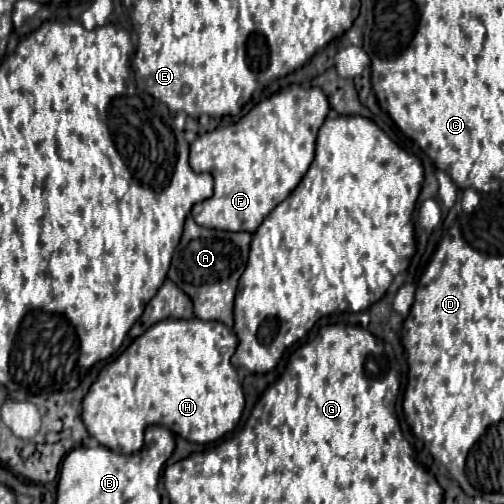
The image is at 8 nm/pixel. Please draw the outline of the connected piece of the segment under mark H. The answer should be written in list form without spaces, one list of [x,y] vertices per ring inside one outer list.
[[[190,318],[190,320],[164,320],[154,324],[140,338],[136,338],[118,360],[110,362],[100,372],[98,380],[86,394],[82,402],[82,420],[90,436],[94,436],[102,446],[118,454],[136,454],[144,446],[146,428],[154,424],[166,426],[174,434],[194,444],[210,444],[220,440],[224,434],[230,434],[238,426],[240,416],[244,412],[244,392],[238,374],[230,362],[236,348],[238,348],[236,334],[220,322],[204,322],[200,318]]]

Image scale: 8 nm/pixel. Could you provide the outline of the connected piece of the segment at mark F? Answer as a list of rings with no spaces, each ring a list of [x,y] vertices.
[[[290,86],[258,102],[238,122],[198,136],[190,146],[190,166],[194,172],[216,172],[216,192],[192,208],[192,218],[206,228],[254,234],[266,214],[304,178],[314,160],[316,132],[328,112],[330,104],[320,88]]]

